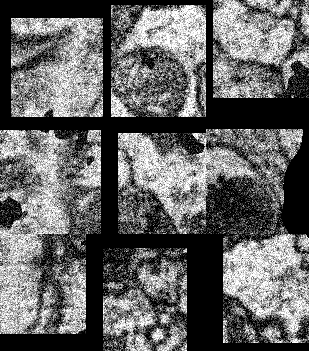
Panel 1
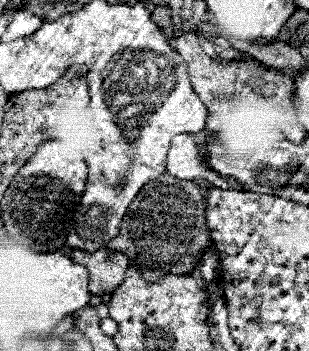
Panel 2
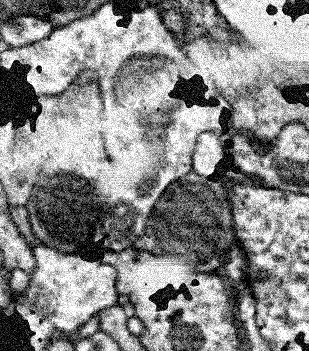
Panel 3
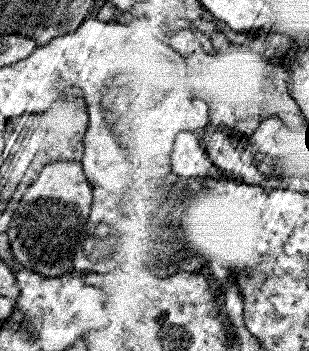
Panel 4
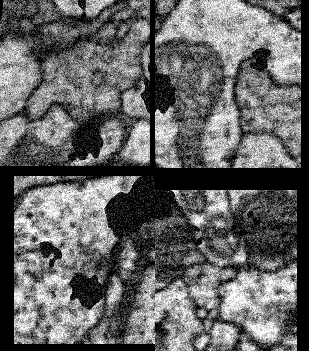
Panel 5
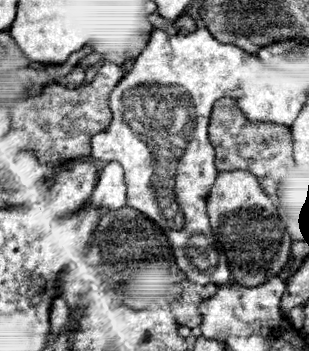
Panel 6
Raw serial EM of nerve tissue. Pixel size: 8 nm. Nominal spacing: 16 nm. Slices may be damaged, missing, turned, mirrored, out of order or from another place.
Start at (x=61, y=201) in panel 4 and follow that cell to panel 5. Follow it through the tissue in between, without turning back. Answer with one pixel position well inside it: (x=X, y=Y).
(x=274, y=224)

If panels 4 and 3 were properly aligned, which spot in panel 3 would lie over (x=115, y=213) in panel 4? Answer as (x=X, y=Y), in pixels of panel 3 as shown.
(x=133, y=192)

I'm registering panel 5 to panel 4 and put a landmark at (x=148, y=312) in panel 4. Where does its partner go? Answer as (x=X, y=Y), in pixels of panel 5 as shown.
(x=172, y=324)

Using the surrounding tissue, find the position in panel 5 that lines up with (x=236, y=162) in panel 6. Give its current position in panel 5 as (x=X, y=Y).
(x=261, y=124)

